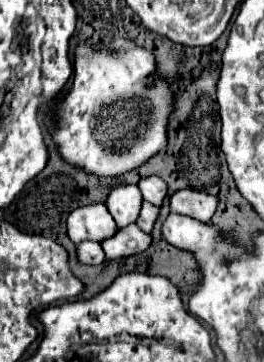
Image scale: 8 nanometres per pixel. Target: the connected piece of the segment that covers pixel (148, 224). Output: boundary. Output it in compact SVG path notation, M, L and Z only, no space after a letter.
M143 202L141 214L139 214L139 218L137 218L137 226L139 226L143 232L149 234L149 232L153 230L153 224L155 224L157 216L159 216L159 208L157 208L157 206L151 206L149 202Z

